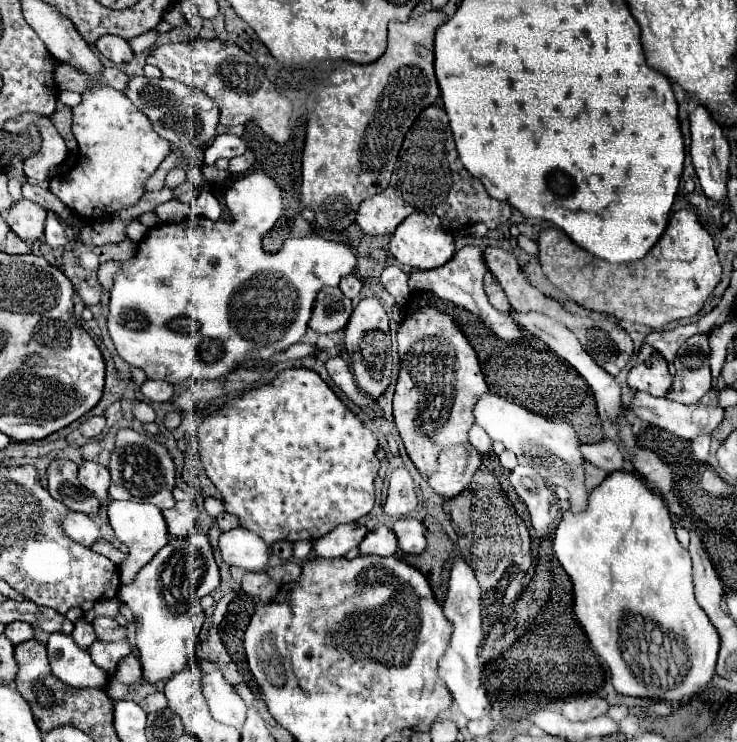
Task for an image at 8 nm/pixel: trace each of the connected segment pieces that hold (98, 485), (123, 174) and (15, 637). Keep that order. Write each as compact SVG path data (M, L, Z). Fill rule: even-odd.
M85 461L81 467L79 467L79 481L81 485L91 491L99 501L101 505L107 503L109 495L107 495L107 489L109 489L109 471L107 467L95 463L95 461Z
M93 85L89 93L83 93L83 101L73 107L73 135L79 143L79 163L75 169L63 175L55 175L49 181L49 191L83 219L105 219L137 203L139 197L145 193L143 183L153 173L153 169L157 169L159 163L169 155L171 149L169 141L153 131L151 121L121 91L109 89L105 85Z
M15 621L15 623L9 623L5 627L5 637L13 643L13 645L19 645L23 641L29 641L33 639L33 629L31 625L23 623L23 621Z

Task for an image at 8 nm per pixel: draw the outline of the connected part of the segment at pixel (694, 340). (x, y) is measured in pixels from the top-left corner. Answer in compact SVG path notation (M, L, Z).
M693 335L687 339L673 361L675 377L667 393L667 399L693 405L699 403L705 393L711 389L711 371L709 371L709 343L705 335Z

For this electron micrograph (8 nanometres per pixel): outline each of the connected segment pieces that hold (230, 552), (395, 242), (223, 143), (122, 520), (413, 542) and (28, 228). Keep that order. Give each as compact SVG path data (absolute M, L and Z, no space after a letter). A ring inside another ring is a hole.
M235 527L221 533L219 551L227 565L241 567L245 571L265 571L269 561L269 547L255 533Z
M413 213L391 235L389 253L401 265L409 265L415 269L435 269L435 267L445 265L455 255L455 241L453 241L451 231L445 231L441 227L441 221L437 215L427 217L425 213Z
M219 135L207 149L205 149L205 165L213 165L219 157L233 159L245 153L245 143L235 135Z
M111 501L107 507L109 515L109 525L115 531L115 537L129 547L127 559L121 563L121 583L131 583L139 569L147 565L153 555L169 543L169 533L167 533L167 523L161 515L161 509L157 509L151 503L137 503L137 501Z
M397 519L393 523L393 533L397 535L399 549L405 553L421 553L425 549L425 531L423 523L417 519Z
M21 199L19 203L15 203L9 213L7 213L7 223L13 229L13 233L17 237L21 237L23 241L37 241L43 237L43 225L45 225L45 209L39 207L33 201Z

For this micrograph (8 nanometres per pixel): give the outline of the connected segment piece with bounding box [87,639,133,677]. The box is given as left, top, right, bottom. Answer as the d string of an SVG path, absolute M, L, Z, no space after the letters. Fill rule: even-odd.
M127 639L115 641L115 643L95 641L87 651L89 651L91 659L95 661L95 665L101 667L109 677L113 677L117 663L119 663L123 657L127 657L127 655L133 651L133 647L131 647L131 643L129 643Z

